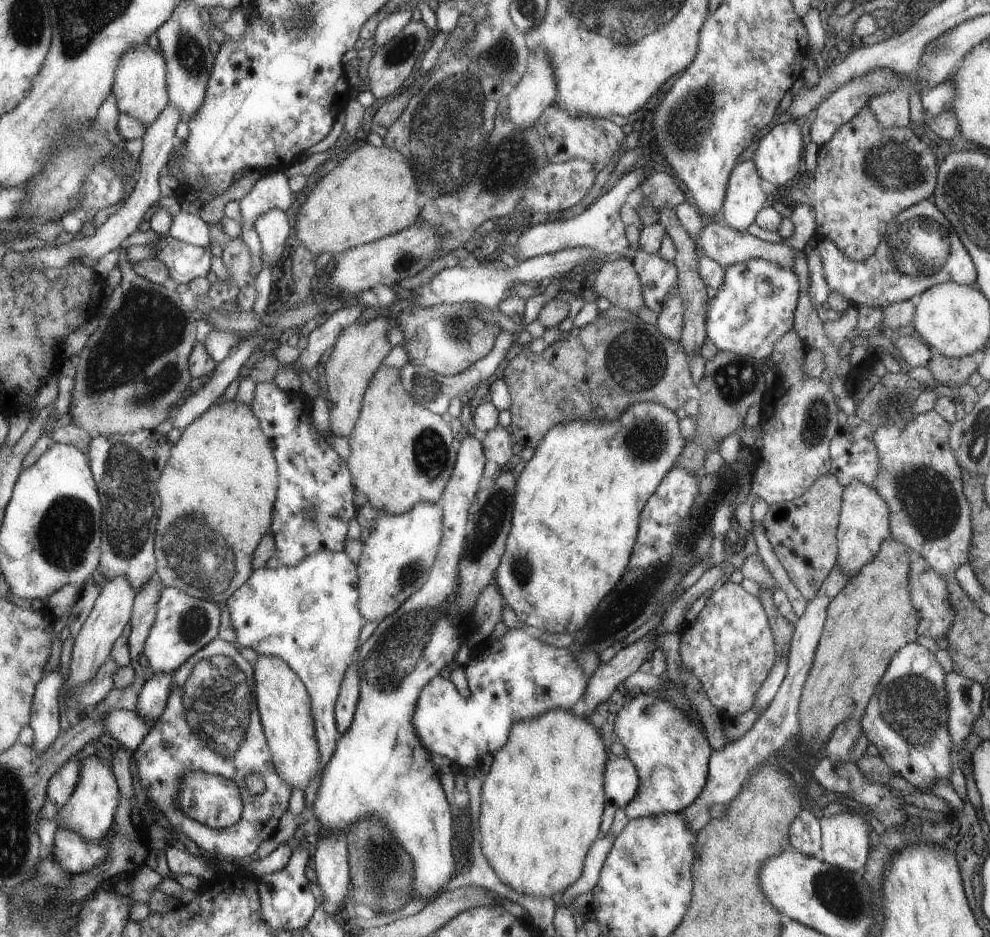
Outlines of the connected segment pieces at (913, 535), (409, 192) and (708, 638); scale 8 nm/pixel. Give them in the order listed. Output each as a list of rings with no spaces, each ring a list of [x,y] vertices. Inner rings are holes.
[[[933,409],[915,415],[913,420],[905,422],[903,428],[893,424],[874,425],[873,446],[879,456],[879,470],[875,480],[868,484],[879,492],[890,510],[890,536],[893,540],[910,548],[914,557],[926,560],[933,572],[948,580],[955,575],[955,570],[961,564],[968,563],[971,543],[971,522],[969,521],[969,506],[963,495],[960,469],[957,468],[947,436],[949,422],[943,420]]]
[[[366,141],[355,148],[313,186],[306,198],[300,198],[293,228],[297,242],[311,254],[329,252],[336,256],[411,226],[419,214],[415,204],[418,185],[407,164],[401,152],[383,144],[375,147]]]
[[[724,583],[709,595],[693,622],[679,630],[681,666],[697,678],[705,696],[722,721],[733,720],[749,710],[759,684],[774,666],[775,641],[762,602],[739,584]]]

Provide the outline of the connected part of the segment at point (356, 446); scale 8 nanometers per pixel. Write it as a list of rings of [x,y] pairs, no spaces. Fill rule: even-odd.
[[[380,364],[379,368],[373,372],[373,376],[371,376],[367,388],[365,388],[357,420],[355,420],[353,430],[349,432],[347,438],[349,446],[347,468],[351,470],[351,480],[354,482],[355,490],[361,492],[375,510],[385,512],[385,514],[403,514],[403,512],[407,512],[409,508],[419,502],[437,502],[437,500],[440,500],[443,488],[446,488],[447,480],[450,480],[450,476],[453,474],[454,462],[458,452],[457,446],[460,444],[460,442],[455,442],[455,440],[453,440],[449,426],[441,422],[441,415],[431,414],[425,406],[417,404],[417,402],[403,390],[401,380],[399,380],[399,368],[391,368],[391,366],[383,366],[383,364]]]

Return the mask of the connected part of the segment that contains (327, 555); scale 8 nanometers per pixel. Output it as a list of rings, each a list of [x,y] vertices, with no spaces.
[[[317,552],[305,556],[295,566],[258,568],[224,603],[233,630],[234,645],[251,648],[257,655],[277,656],[283,660],[310,693],[315,740],[318,740],[319,770],[303,790],[305,808],[295,818],[301,826],[312,814],[311,804],[319,788],[321,771],[334,755],[338,740],[334,704],[343,675],[358,650],[357,638],[364,625],[358,610],[358,571],[344,552]]]

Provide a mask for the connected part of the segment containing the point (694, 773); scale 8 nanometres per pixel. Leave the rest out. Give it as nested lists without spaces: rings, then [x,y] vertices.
[[[643,690],[633,691],[627,704],[619,709],[614,720],[613,732],[616,741],[625,749],[624,756],[627,756],[635,766],[639,778],[635,796],[623,807],[628,820],[673,812],[680,813],[701,794],[703,784],[706,784],[705,780],[709,778],[707,774],[709,744],[703,738],[705,732],[701,734],[696,724],[695,726],[693,724],[695,723],[685,718],[685,714],[675,710],[675,706],[667,698],[659,699],[655,694],[643,694]]]

